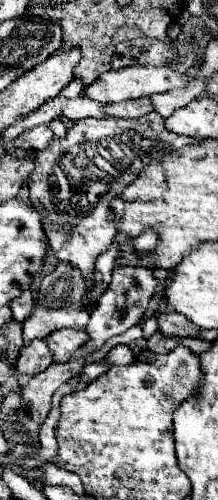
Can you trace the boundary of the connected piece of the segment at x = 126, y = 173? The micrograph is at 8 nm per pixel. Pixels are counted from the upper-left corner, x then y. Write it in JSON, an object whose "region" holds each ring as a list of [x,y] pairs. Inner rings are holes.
{"region":[[[150,112],[144,114],[142,118],[104,118],[104,120],[96,120],[96,118],[84,118],[80,120],[74,128],[68,130],[66,138],[52,138],[50,146],[46,150],[36,150],[34,154],[34,172],[30,174],[30,200],[32,204],[40,204],[48,210],[48,218],[42,220],[44,230],[46,230],[46,238],[48,244],[52,246],[54,254],[80,268],[84,278],[88,280],[88,286],[94,286],[94,262],[98,258],[98,254],[102,254],[114,240],[116,236],[116,214],[112,214],[110,202],[114,198],[118,198],[118,194],[122,194],[122,190],[126,186],[130,186],[138,174],[144,170],[144,166],[148,166],[148,162],[152,160],[162,160],[168,150],[178,150],[184,146],[192,146],[200,140],[196,138],[188,138],[188,136],[180,136],[180,134],[172,134],[166,130],[164,126],[164,118],[158,112]]]}

